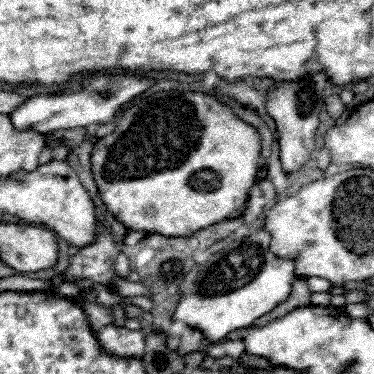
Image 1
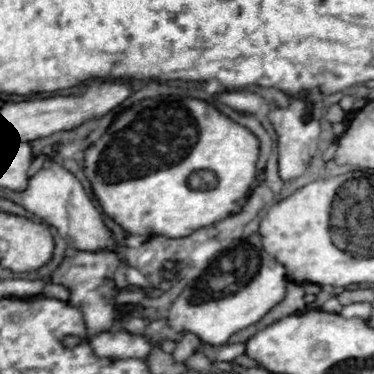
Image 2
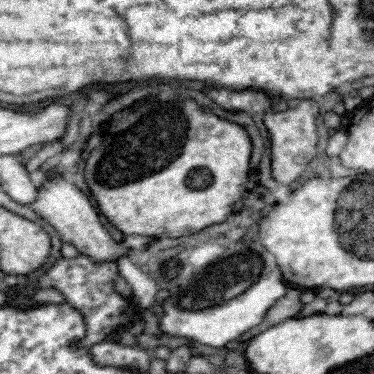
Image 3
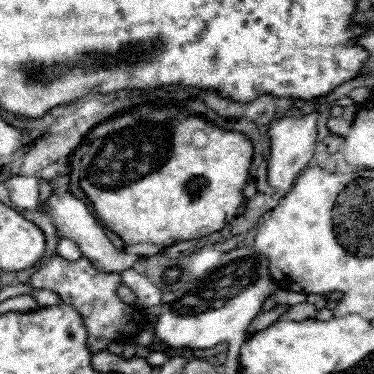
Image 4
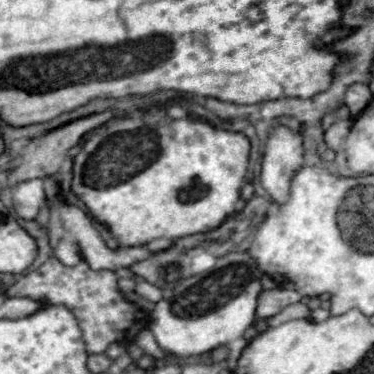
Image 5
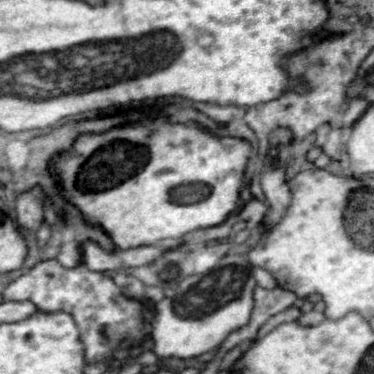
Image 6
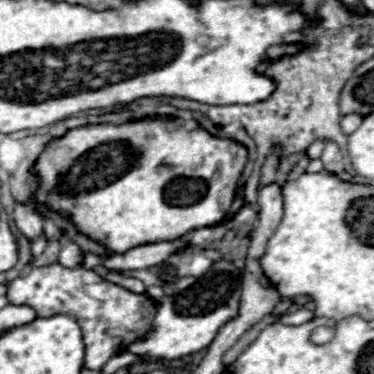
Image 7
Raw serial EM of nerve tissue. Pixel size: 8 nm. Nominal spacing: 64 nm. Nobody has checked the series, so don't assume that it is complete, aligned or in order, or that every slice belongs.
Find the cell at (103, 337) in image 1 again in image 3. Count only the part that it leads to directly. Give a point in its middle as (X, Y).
(111, 353)

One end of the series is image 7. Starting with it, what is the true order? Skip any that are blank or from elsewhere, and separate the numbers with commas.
7, 6, 5, 4, 3, 2, 1

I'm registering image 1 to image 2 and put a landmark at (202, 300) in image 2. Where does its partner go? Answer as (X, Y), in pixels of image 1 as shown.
(201, 302)

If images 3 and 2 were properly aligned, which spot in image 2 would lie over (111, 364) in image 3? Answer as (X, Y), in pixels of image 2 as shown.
(111, 362)

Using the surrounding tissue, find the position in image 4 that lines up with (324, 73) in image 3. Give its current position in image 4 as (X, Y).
(329, 72)

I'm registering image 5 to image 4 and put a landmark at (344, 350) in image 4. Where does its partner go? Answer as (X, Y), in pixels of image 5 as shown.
(346, 344)

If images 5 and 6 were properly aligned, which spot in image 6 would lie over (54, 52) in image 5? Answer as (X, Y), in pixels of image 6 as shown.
(55, 53)

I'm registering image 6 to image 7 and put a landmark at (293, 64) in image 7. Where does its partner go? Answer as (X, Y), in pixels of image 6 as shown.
(294, 60)

